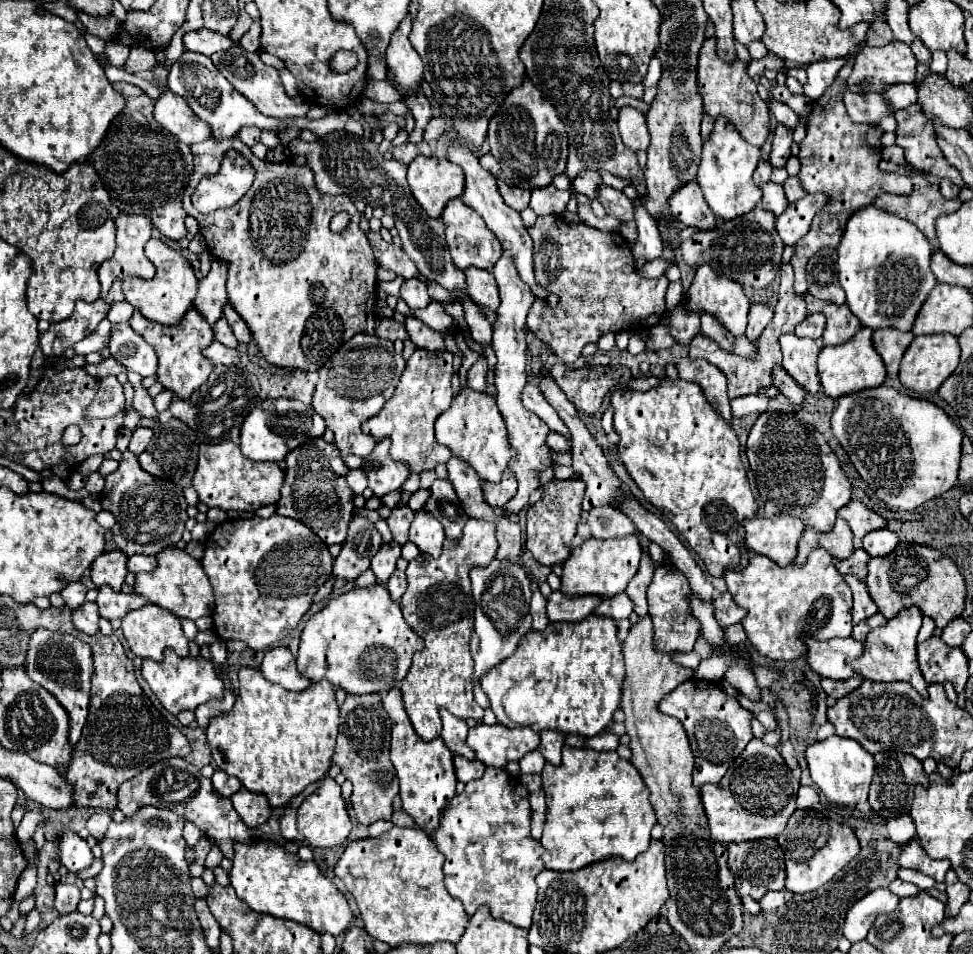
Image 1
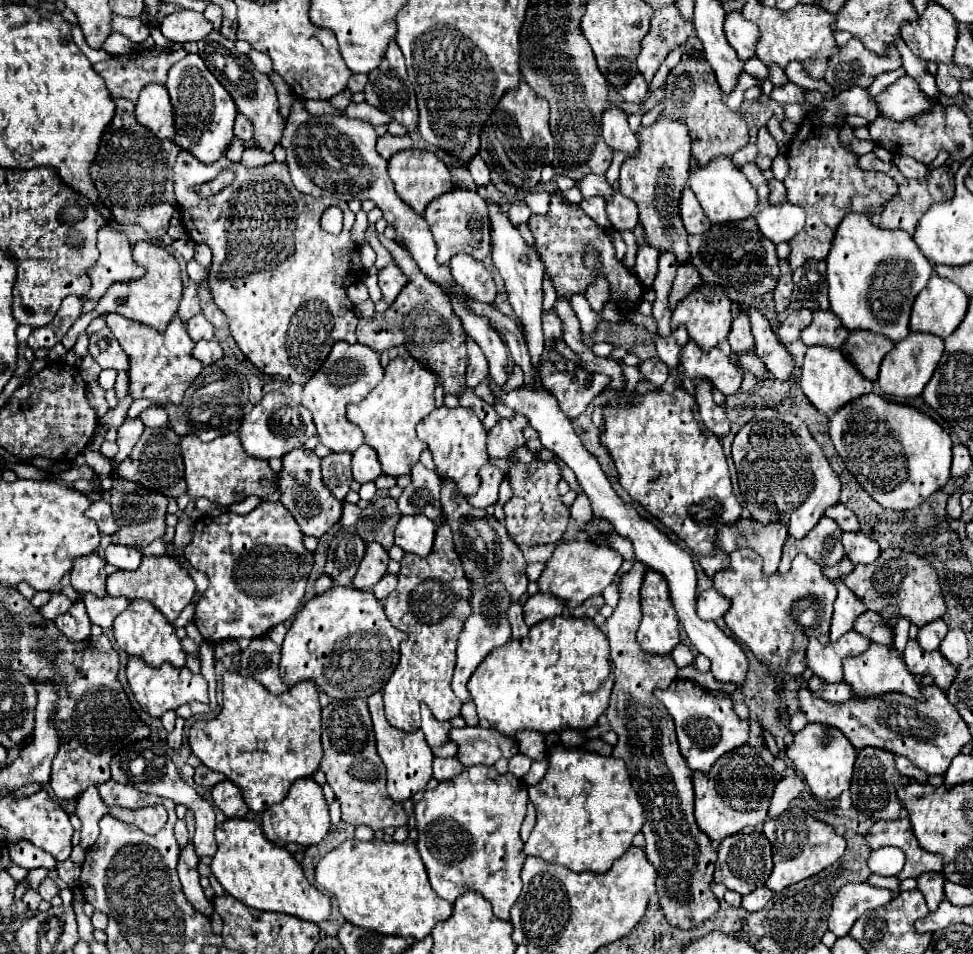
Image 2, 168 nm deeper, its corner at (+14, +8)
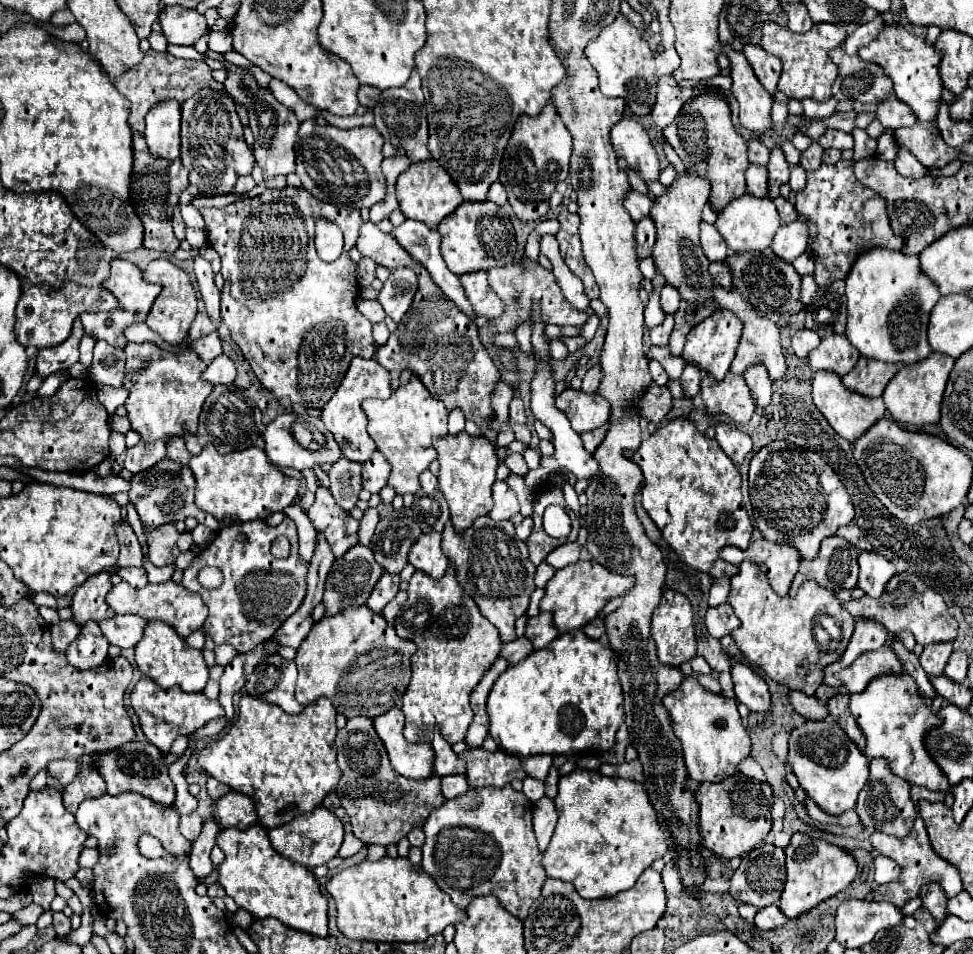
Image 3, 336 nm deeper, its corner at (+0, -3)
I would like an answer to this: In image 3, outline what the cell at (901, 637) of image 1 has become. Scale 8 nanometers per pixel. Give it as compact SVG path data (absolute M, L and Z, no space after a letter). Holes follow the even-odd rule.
M886 673L870 681L870 685L858 693L850 695L850 711L856 717L860 729L866 735L866 755L868 757L886 757L890 769L912 785L926 787L930 791L948 791L950 785L938 765L930 759L924 747L924 733L938 725L938 717L922 701L916 681L908 673Z

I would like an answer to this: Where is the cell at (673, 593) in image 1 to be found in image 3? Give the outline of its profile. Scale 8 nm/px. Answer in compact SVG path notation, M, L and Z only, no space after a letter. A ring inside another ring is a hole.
M666 589L662 593L662 601L654 611L652 617L652 639L656 641L656 653L658 659L666 665L682 665L690 661L696 655L696 633L694 633L694 615L690 601L672 589Z

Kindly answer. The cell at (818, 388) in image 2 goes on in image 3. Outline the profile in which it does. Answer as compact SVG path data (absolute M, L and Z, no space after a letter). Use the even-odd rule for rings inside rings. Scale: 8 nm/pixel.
M818 371L812 379L812 397L814 397L814 405L828 419L834 431L848 441L856 441L870 425L874 425L874 421L878 421L886 413L886 405L882 397L870 399L866 395L858 395L856 391L844 387L842 377L838 377L838 373Z

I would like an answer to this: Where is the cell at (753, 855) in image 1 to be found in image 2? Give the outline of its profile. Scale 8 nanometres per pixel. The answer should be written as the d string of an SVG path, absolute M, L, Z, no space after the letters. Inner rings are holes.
M746 828L740 834L728 836L728 838L724 838L720 842L716 870L714 870L714 882L724 884L728 890L734 890L734 892L746 896L752 890L764 886L768 876L770 876L770 872L772 872L770 842L768 842L768 838L760 830Z

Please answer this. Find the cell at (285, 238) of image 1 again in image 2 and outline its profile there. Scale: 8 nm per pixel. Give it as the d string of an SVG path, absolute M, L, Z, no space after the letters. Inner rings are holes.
M182 150L174 166L174 192L186 234L194 242L208 244L212 250L208 286L214 304L228 316L232 338L260 372L268 376L280 376L288 384L304 386L308 378L312 378L312 374L320 370L334 342L344 340L348 344L356 344L358 316L354 314L352 302L346 298L346 288L358 280L358 266L362 270L358 248L350 240L354 214L344 200L332 202L328 198L312 198L308 194L300 194L290 180L286 164L266 164L264 180L256 180L256 174L252 172L246 174L242 170L242 164L232 164L226 156L222 156L220 162L212 166L214 170L234 170L236 182L232 182L228 190L222 190L212 198L200 198L196 194L196 186L200 184L200 162L192 154ZM330 206L338 206L344 214L344 230L338 236L328 234L320 228L320 218Z

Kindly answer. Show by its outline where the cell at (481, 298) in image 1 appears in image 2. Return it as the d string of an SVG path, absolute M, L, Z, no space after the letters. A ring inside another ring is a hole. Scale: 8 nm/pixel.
M456 254L456 258L450 260L450 272L468 298L482 304L494 304L496 284L482 262L468 254Z

